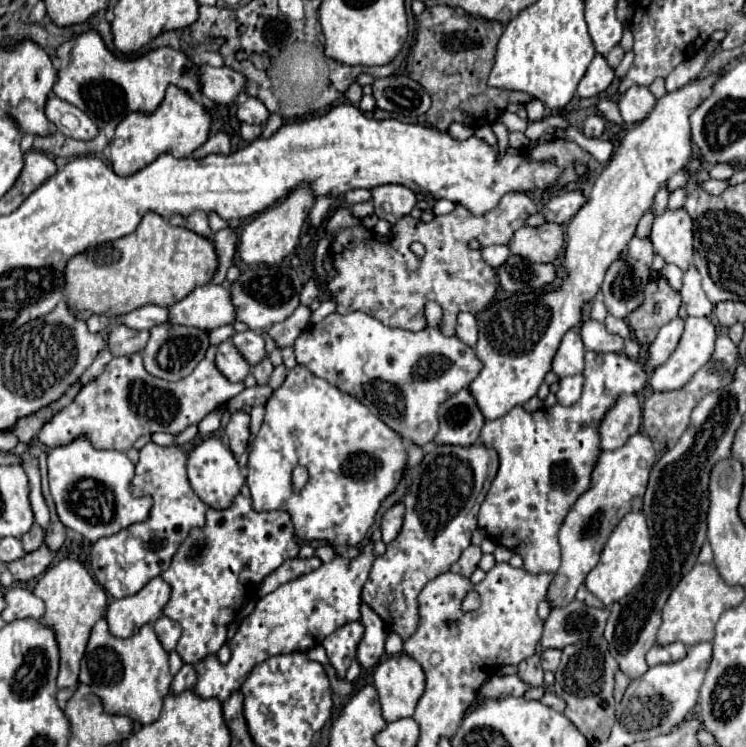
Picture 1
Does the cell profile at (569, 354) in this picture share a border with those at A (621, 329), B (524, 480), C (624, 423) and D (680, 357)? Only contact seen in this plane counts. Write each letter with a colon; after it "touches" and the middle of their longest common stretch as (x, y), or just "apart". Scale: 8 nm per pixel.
A: apart
B: touches (583, 361)
C: apart
D: apart

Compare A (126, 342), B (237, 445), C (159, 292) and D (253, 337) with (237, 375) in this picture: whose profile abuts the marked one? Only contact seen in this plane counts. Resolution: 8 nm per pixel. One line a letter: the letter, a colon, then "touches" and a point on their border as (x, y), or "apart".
A: apart
B: apart
C: apart
D: touches (240, 352)

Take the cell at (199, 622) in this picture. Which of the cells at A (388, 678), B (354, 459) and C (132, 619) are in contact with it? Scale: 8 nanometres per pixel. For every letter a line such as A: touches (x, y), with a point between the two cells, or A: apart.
A: apart
B: touches (275, 509)
C: touches (170, 592)

